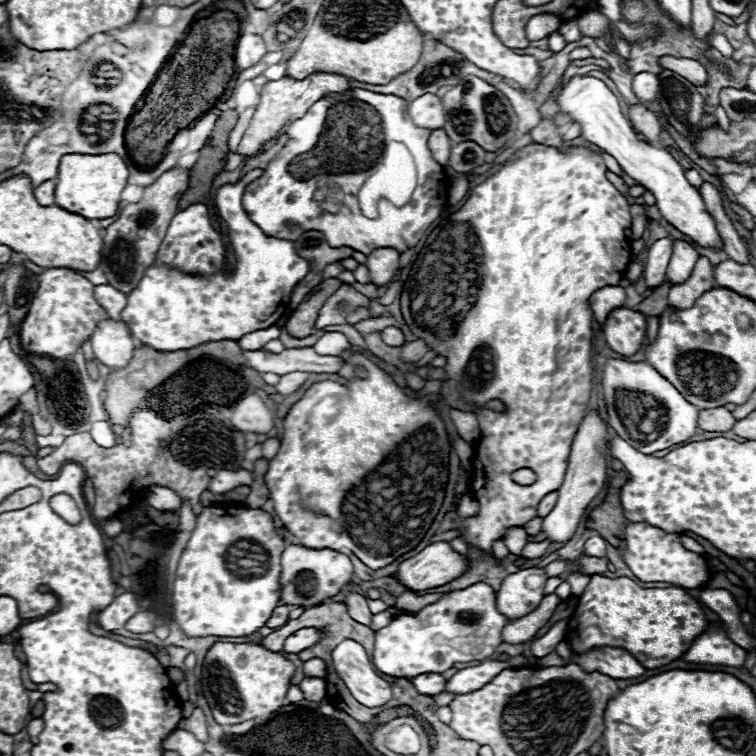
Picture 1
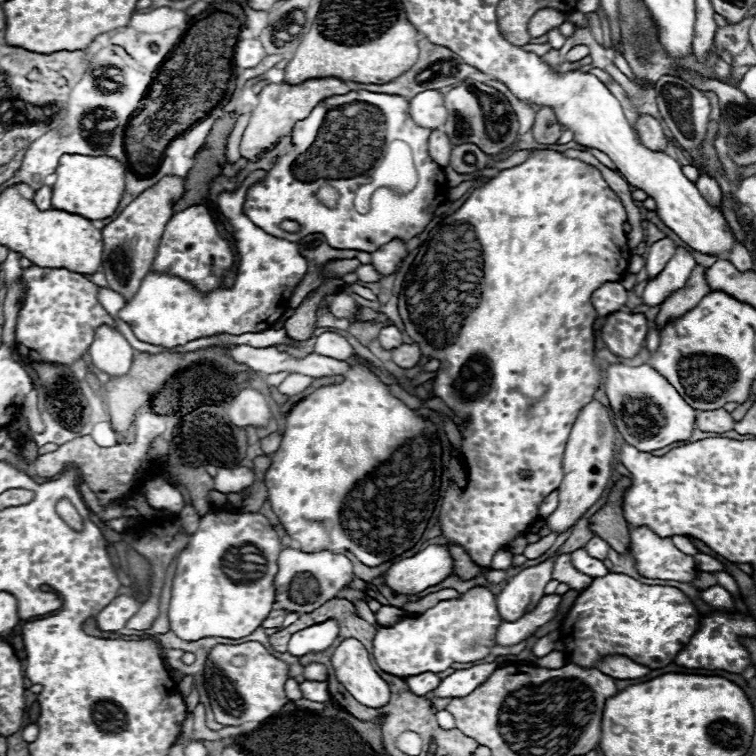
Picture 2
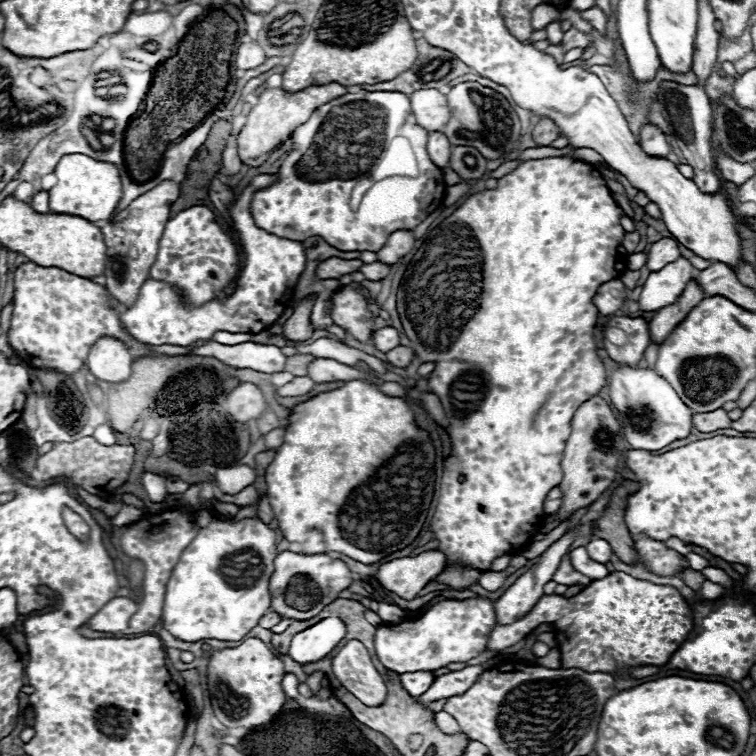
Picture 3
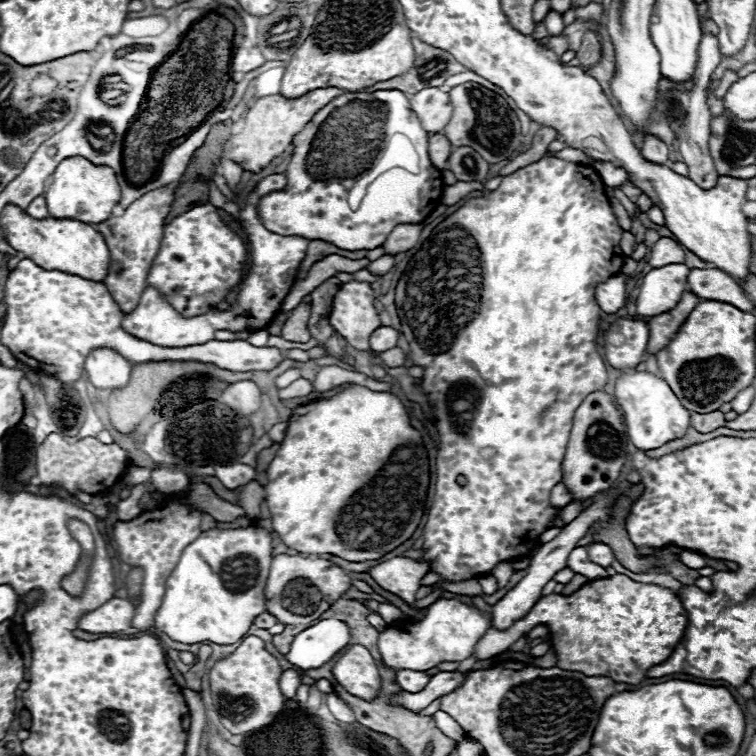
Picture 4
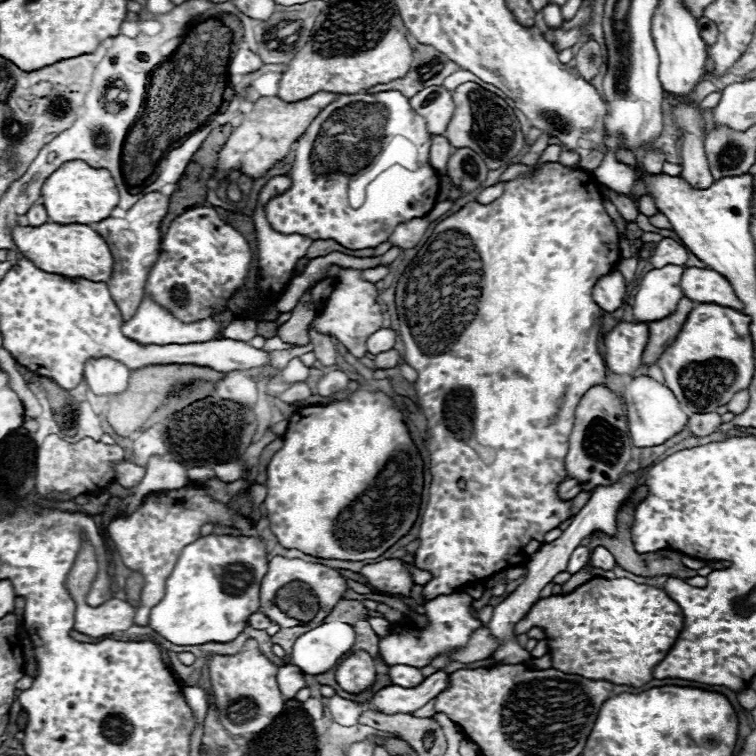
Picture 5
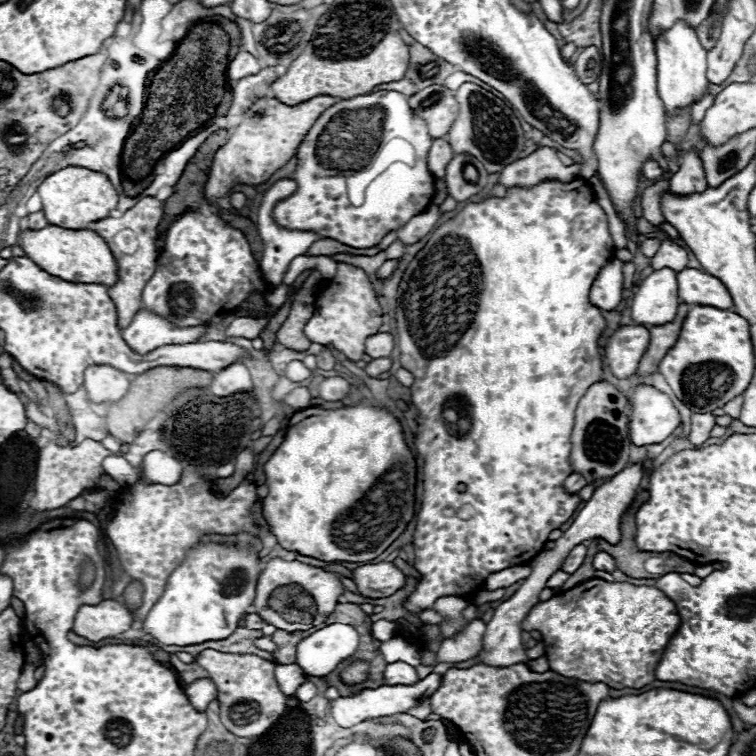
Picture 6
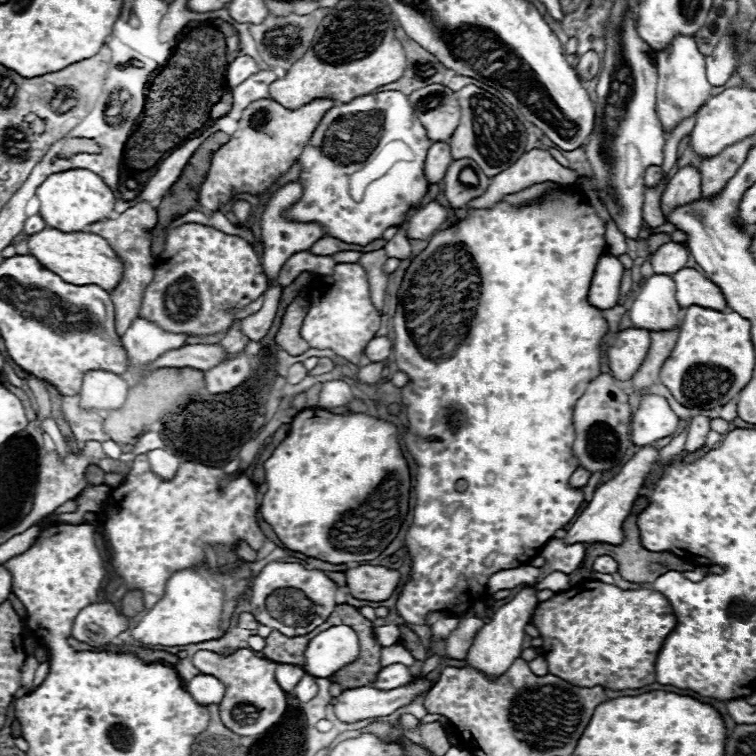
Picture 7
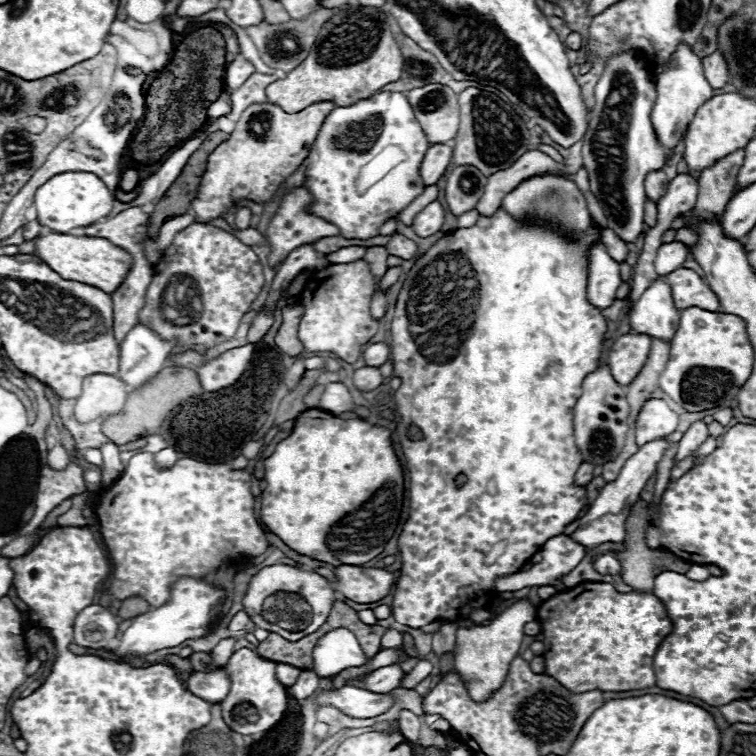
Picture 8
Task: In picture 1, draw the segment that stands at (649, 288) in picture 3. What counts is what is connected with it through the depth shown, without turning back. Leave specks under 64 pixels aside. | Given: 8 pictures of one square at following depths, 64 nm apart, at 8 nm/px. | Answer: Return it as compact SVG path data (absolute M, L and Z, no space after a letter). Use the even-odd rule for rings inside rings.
M676 240L674 248L672 248L670 264L666 268L666 280L664 282L670 286L682 284L682 280L686 280L692 274L696 260L698 260L696 248L686 240Z

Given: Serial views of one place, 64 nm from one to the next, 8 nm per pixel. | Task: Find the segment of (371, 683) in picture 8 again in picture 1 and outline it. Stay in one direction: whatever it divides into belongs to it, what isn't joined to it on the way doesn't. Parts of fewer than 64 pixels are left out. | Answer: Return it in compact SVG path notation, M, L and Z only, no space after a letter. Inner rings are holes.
M428 672L428 674L422 674L422 676L416 676L410 680L412 686L426 694L426 696L434 696L434 694L440 694L444 690L444 684L446 680L440 676L440 674L434 674L434 672Z

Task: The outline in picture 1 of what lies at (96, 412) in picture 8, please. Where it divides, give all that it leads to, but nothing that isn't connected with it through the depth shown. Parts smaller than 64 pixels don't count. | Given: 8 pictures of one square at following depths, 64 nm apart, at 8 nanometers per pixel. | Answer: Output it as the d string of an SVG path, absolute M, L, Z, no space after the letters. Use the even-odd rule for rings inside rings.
M102 320L94 328L92 334L92 354L94 358L108 366L110 370L114 368L126 368L130 362L130 356L134 354L134 340L128 332L128 326L124 322L116 320Z

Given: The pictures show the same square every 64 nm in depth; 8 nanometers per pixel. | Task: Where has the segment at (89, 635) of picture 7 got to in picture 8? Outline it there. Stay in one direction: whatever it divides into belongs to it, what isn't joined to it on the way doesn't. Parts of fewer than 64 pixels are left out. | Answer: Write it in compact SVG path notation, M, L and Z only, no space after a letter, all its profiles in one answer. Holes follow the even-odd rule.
M102 606L84 608L74 620L74 644L84 648L106 648L118 634L120 620Z

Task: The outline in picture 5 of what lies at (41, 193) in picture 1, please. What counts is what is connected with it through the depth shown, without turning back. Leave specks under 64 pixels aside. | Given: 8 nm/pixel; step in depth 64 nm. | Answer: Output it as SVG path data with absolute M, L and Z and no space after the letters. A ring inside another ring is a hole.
M42 204L30 208L28 214L26 214L26 218L28 218L28 224L30 226L42 226L42 224L48 222L48 214L46 214L46 210L44 210Z

